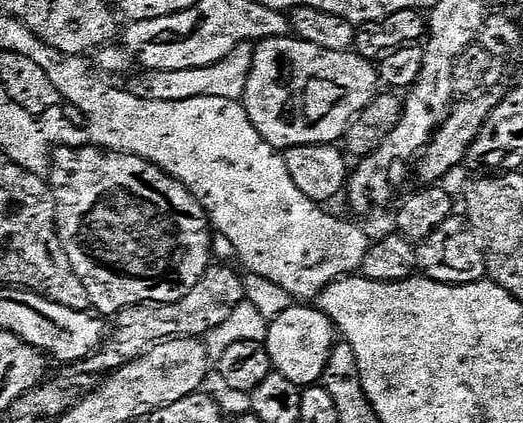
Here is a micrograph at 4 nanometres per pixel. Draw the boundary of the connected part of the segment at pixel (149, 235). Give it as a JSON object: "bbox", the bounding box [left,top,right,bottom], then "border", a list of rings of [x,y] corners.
{"bbox":[47,147,211,315],"border":[[[82,147],[79,149],[60,148],[54,152],[52,162],[47,170],[49,188],[53,191],[53,198],[57,200],[57,234],[67,251],[67,259],[71,259],[71,267],[75,275],[87,287],[90,306],[101,313],[116,315],[122,313],[132,305],[166,305],[183,299],[199,283],[199,279],[208,271],[211,258],[209,258],[209,233],[211,226],[209,216],[205,209],[189,193],[189,188],[179,183],[170,173],[165,173],[157,165],[144,161],[142,157],[136,157],[130,153],[115,153],[104,147]]]}

